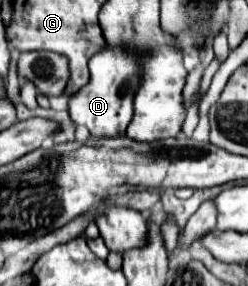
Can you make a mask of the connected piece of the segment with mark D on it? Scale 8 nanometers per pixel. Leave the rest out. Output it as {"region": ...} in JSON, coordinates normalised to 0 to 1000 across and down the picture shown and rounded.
{"region":[[[415,161],[415,182],[383,189],[359,210],[359,287],[278,336],[278,399],[310,441],[351,441],[375,476],[488,476],[504,469],[512,434],[536,406],[536,336],[560,308],[560,224],[512,168],[440,168]]]}

